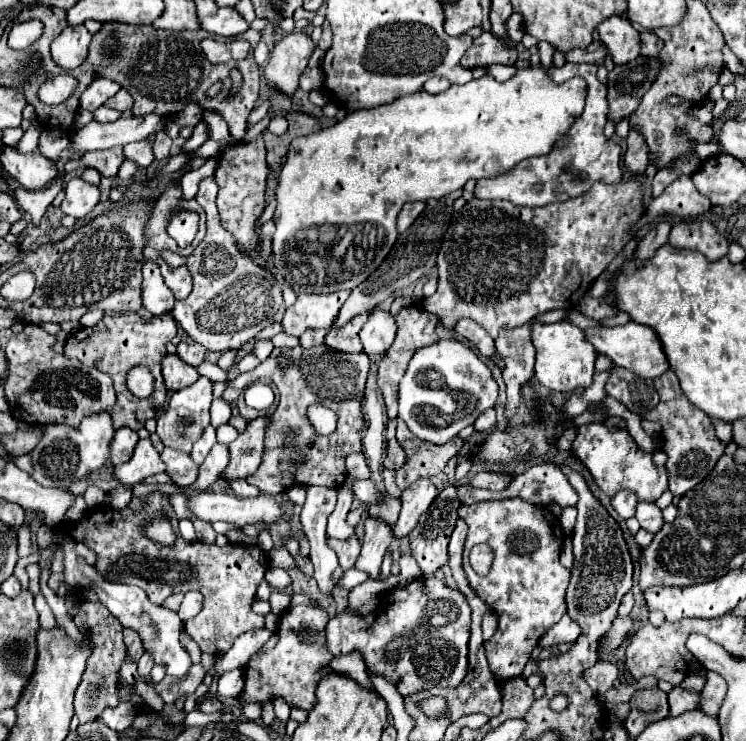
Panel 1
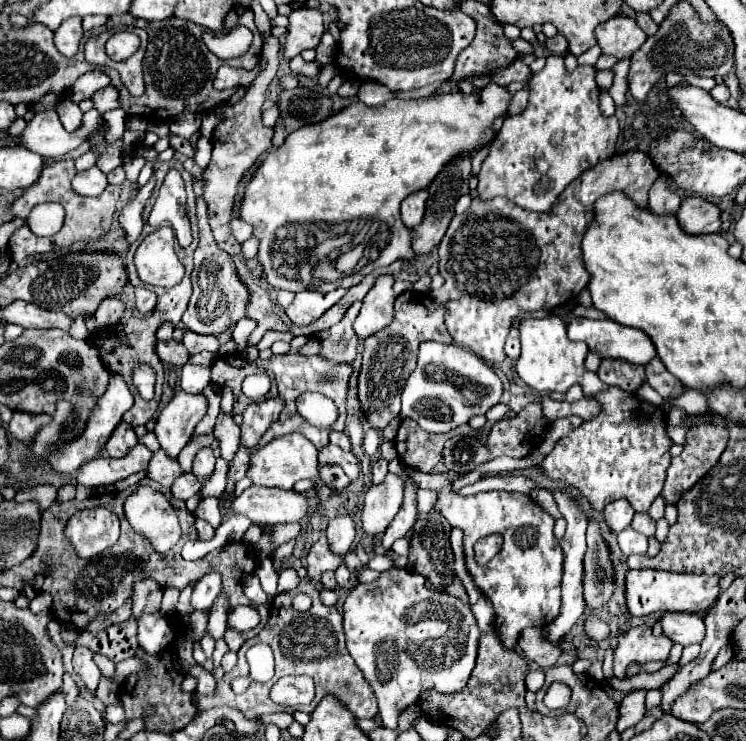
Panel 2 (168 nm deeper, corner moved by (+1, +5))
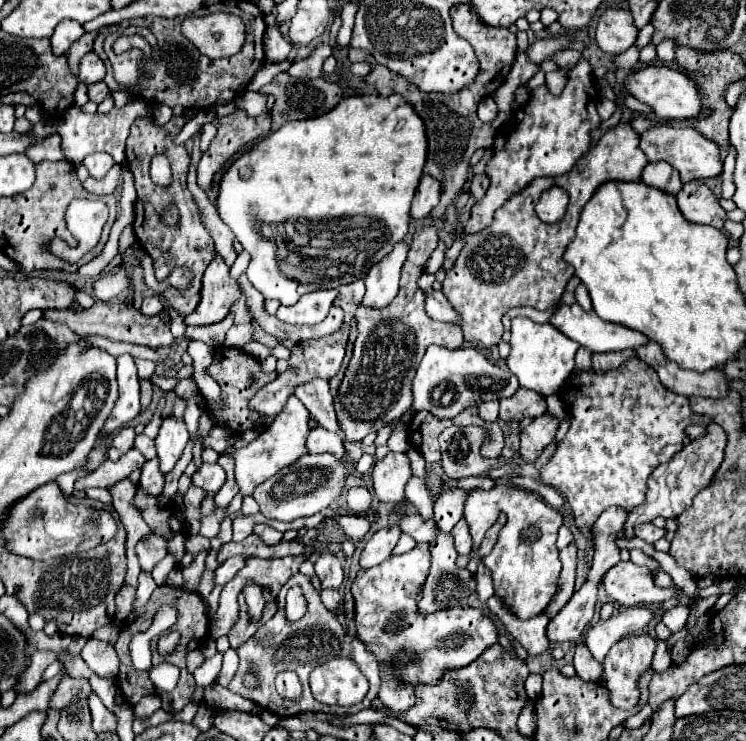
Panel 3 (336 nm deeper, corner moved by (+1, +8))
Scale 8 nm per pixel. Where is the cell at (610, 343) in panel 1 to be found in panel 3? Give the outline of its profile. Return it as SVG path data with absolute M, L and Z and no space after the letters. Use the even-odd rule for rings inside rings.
M561 304L551 316L549 324L561 330L571 340L589 348L591 352L609 352L609 350L627 350L641 346L647 338L623 324L605 322L597 318L595 310L583 310L579 304Z

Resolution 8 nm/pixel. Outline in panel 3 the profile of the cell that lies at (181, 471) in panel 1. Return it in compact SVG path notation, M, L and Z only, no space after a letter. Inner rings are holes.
M157 458L145 462L143 468L141 468L141 478L139 478L139 484L137 486L145 494L159 494L163 482L165 482L165 476L157 470Z

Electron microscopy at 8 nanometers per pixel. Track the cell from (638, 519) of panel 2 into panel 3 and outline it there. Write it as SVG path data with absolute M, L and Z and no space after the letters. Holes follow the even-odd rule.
M639 524L639 526L635 526L635 536L641 538L641 540L645 540L645 542L649 542L649 544L653 544L659 538L665 536L665 530L657 528L653 524Z

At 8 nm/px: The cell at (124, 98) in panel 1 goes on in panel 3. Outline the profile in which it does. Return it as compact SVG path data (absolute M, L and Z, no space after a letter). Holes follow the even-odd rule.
M95 82L95 84L87 86L87 96L89 96L91 102L97 102L97 104L99 104L99 102L103 102L109 94L111 94L111 92L109 92L109 88L107 88L105 82Z

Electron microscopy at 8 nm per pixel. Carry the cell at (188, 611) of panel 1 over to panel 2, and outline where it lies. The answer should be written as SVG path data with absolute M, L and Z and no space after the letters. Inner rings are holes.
M209 573L209 577L201 577L191 593L191 609L195 611L209 611L221 587L221 577L217 573Z

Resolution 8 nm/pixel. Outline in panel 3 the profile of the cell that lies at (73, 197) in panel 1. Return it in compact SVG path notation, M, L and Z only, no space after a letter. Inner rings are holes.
M95 152L95 154L89 154L83 160L83 164L87 166L87 170L93 178L103 178L109 172L109 168L115 164L115 160L105 152Z

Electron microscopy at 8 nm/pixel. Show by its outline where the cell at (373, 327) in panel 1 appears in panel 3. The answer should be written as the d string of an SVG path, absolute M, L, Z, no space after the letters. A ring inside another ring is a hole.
M397 242L397 246L393 246L393 250L369 270L365 278L365 286L367 286L363 298L365 306L381 308L387 306L397 296L401 266L407 258L407 252L409 246L405 242Z

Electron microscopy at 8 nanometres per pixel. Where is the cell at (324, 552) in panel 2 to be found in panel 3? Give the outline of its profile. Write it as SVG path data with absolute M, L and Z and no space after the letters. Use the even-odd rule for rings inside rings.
M295 574L287 580L287 584L281 588L279 596L277 596L277 602L279 602L279 612L269 620L265 622L243 646L237 648L237 656L239 656L239 668L235 672L235 678L231 680L231 686L229 690L247 698L247 700L253 700L257 702L261 708L281 716L281 718L289 718L289 716L297 716L299 712L329 712L329 714L345 714L347 708L341 708L341 706L325 706L325 704L317 704L311 696L311 690L309 690L309 674L313 668L317 668L321 662L329 662L333 658L353 658L357 662L357 666L361 666L361 672L367 676L371 688L367 692L367 696L351 706L349 710L351 712L359 712L363 708L369 708L369 702L373 698L377 698L377 690L379 690L379 662L377 662L377 656L359 640L359 638L351 638L349 634L343 632L339 620L333 616L331 610L327 610L323 604L321 604L321 598L319 598L319 592L311 586L309 578L305 578L303 574ZM291 586L299 586L303 590L303 596L307 600L307 612L301 620L297 622L289 622L285 618L285 612L283 612L283 606L285 606L285 594ZM253 666L253 670L257 672L259 676L259 682L261 686L255 688L255 690L247 690L243 686L243 676L247 674L247 670ZM283 670L293 670L299 674L299 680L303 684L303 694L301 698L295 700L295 704L289 704L287 698L281 698L275 690L275 676Z

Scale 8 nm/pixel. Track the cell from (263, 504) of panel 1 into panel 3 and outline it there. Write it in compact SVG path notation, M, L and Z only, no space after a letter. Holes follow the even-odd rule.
M305 454L291 468L281 470L277 476L269 478L253 492L253 498L261 506L261 514L265 518L277 518L291 522L301 516L311 516L319 510L329 508L345 490L347 462L345 458L337 458L335 454Z

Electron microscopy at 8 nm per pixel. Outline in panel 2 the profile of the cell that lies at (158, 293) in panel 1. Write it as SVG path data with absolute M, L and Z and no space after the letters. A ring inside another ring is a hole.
M135 287L135 297L137 297L137 309L141 313L151 313L157 305L157 295L145 287Z

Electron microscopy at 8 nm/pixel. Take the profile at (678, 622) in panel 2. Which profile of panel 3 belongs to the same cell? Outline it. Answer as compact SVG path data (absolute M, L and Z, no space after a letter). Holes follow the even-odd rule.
M623 608L619 614L589 626L583 642L593 654L593 658L597 662L603 662L603 658L607 656L615 642L633 632L641 632L651 620L653 614L647 608Z

